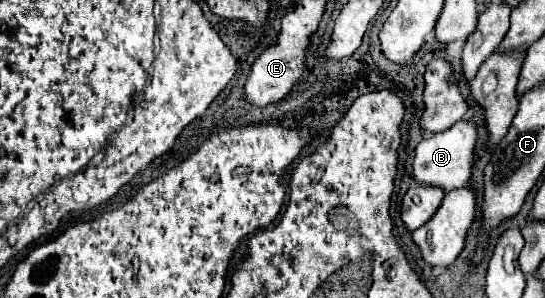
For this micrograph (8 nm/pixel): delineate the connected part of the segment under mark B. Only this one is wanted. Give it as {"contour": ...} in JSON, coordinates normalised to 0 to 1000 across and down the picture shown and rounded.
{"contour":[[[840,406],[833,426],[774,466],[760,507],[763,520],[756,540],[756,601],[767,621],[807,628],[815,641],[855,628],[866,587],[870,487],[873,487],[873,426],[866,406]]]}

